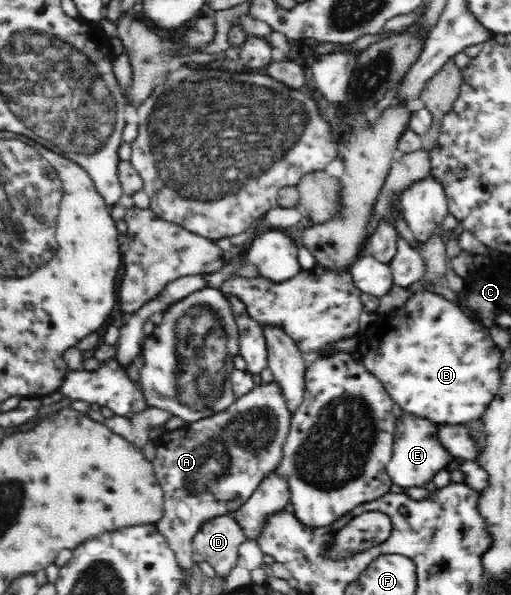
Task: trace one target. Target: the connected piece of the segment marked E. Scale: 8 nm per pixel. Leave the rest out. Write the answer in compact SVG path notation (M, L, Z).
M404 414L401 420L396 421L392 457L386 466L392 484L402 489L409 489L411 486L423 487L433 479L436 472L447 469L453 456L439 443L435 434L437 434L437 424L430 420Z

